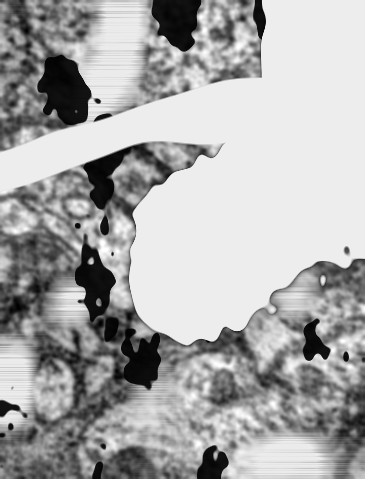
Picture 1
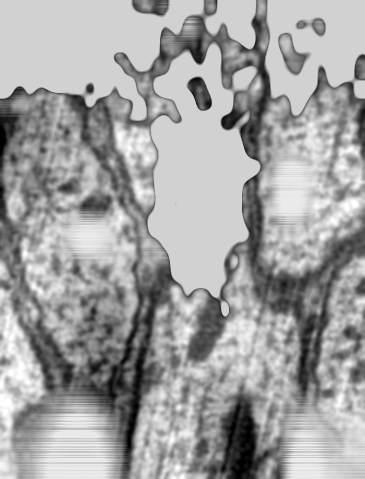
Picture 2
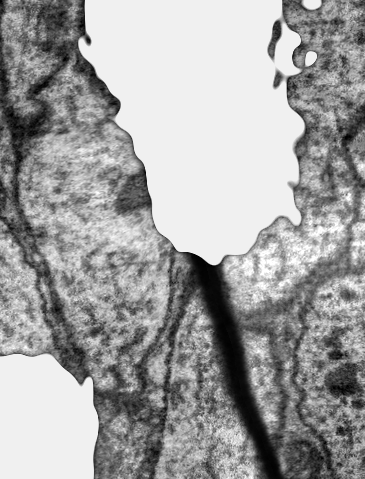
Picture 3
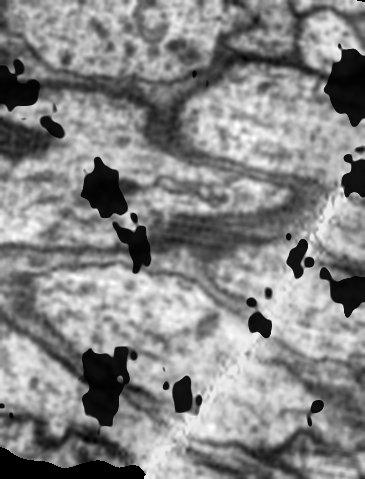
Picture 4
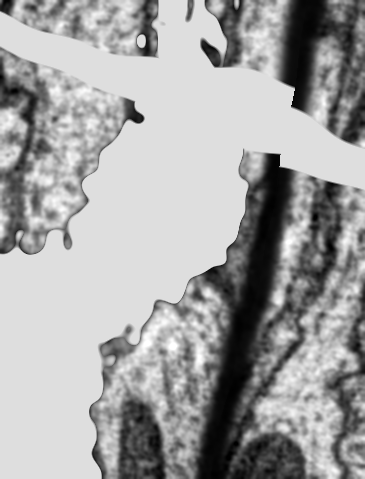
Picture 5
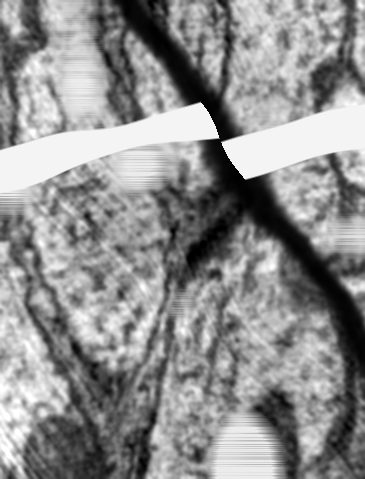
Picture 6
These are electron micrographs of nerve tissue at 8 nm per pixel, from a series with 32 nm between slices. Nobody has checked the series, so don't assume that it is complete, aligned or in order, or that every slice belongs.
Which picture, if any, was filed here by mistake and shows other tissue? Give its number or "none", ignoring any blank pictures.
1

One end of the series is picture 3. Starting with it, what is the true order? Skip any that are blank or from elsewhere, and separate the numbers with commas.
3, 2, 4, 6, 5

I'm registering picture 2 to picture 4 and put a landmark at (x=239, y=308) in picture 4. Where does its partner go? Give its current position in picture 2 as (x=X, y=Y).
(x=119, y=177)

